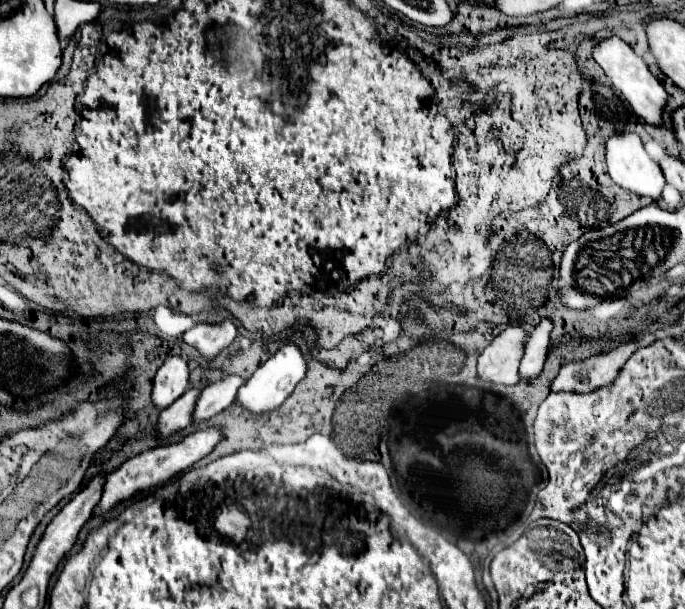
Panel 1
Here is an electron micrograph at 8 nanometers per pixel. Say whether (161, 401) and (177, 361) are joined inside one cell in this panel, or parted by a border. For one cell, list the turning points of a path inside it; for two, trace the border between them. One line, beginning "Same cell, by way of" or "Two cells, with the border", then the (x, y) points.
Same cell, by way of (170, 381)

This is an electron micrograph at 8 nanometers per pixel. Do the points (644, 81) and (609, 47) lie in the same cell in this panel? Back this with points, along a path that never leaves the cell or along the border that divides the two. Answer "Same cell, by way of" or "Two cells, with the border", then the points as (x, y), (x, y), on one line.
Same cell, by way of (624, 71)

